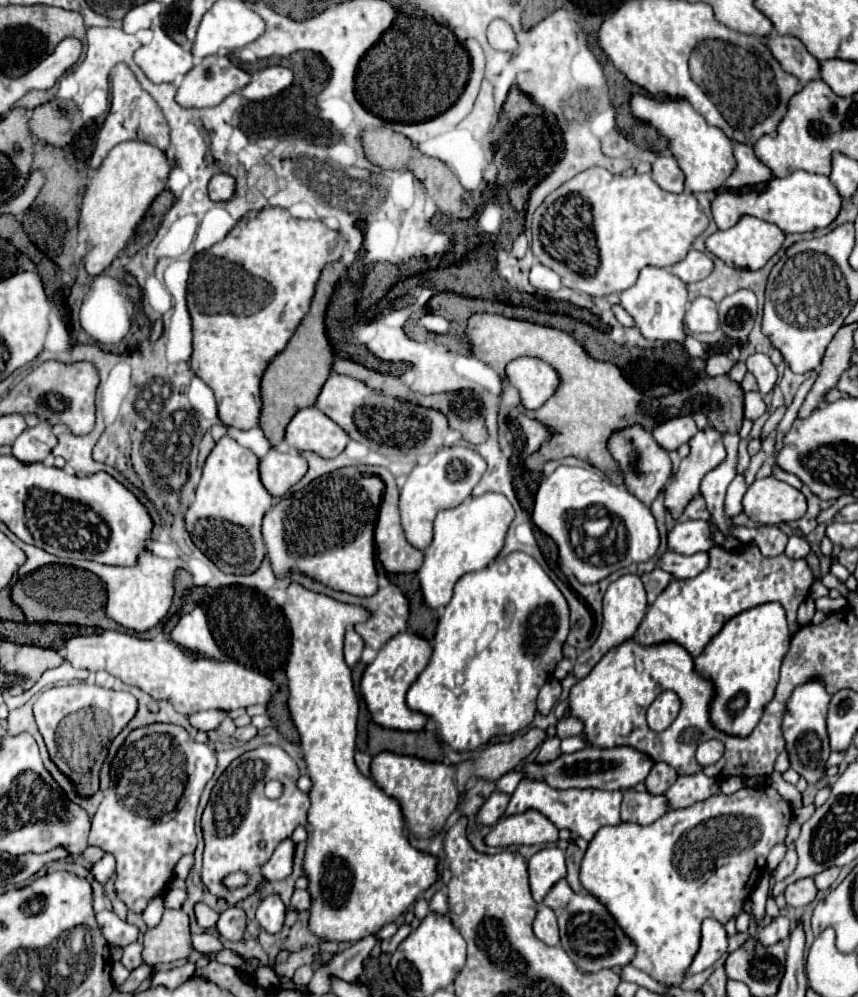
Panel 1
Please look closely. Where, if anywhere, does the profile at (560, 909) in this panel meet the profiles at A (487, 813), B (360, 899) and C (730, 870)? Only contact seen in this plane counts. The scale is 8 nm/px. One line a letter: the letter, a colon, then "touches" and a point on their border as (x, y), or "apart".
A: apart
B: apart
C: touches (616, 920)

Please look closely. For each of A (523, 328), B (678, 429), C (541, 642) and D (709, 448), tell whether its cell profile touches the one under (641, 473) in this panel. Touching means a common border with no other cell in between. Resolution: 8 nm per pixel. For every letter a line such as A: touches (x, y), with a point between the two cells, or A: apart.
A: touches (613, 456)
B: touches (658, 443)
C: apart
D: touches (668, 483)

